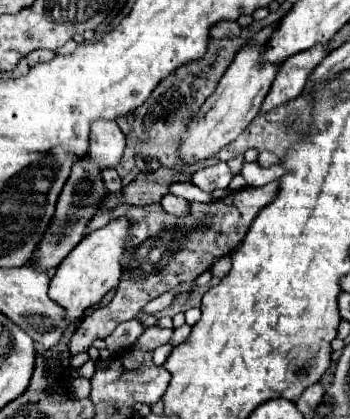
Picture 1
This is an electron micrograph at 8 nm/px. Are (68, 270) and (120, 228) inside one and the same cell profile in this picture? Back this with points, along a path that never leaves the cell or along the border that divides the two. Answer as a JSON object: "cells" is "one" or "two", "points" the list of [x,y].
{"cells":"one","points":[[83,265]]}

